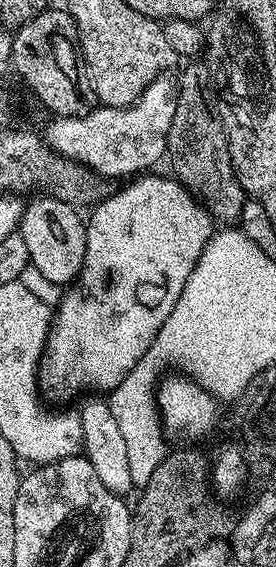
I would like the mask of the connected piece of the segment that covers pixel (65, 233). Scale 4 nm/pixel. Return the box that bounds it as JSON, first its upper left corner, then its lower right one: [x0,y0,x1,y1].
[17,197,87,286]

